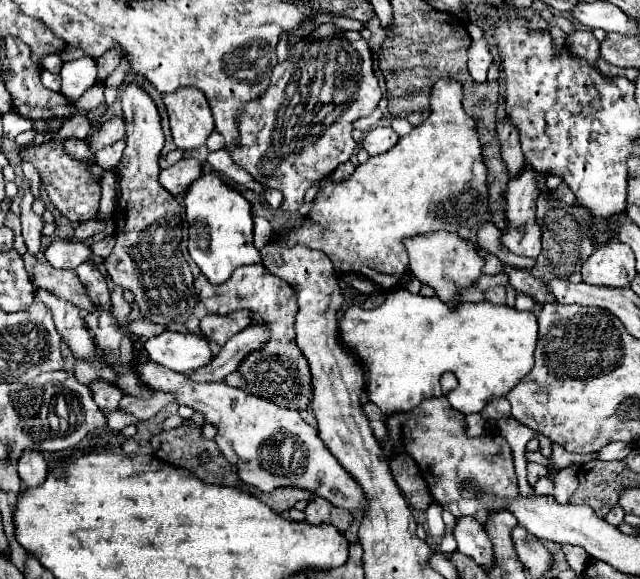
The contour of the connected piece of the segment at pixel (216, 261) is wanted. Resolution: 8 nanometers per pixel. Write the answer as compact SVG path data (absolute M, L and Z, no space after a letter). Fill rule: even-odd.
M204 172L188 186L184 206L190 232L188 252L210 282L222 284L238 266L260 262L260 252L252 244L250 202L238 190L222 182L216 172Z

